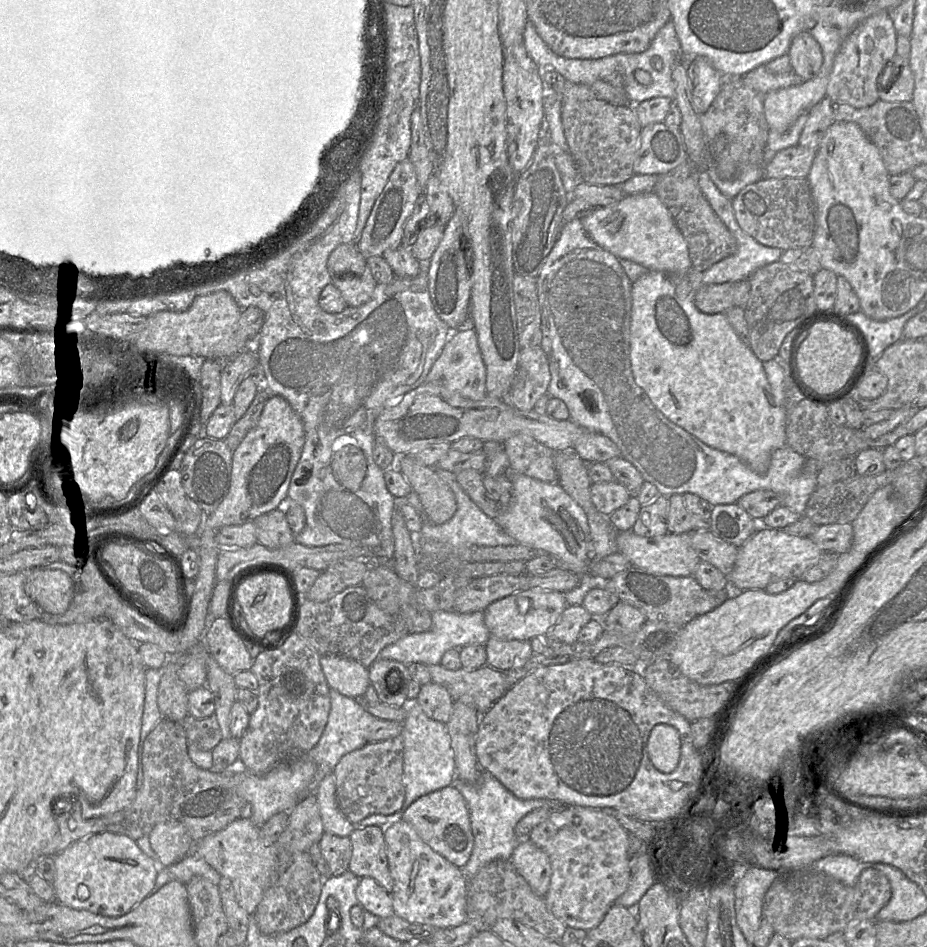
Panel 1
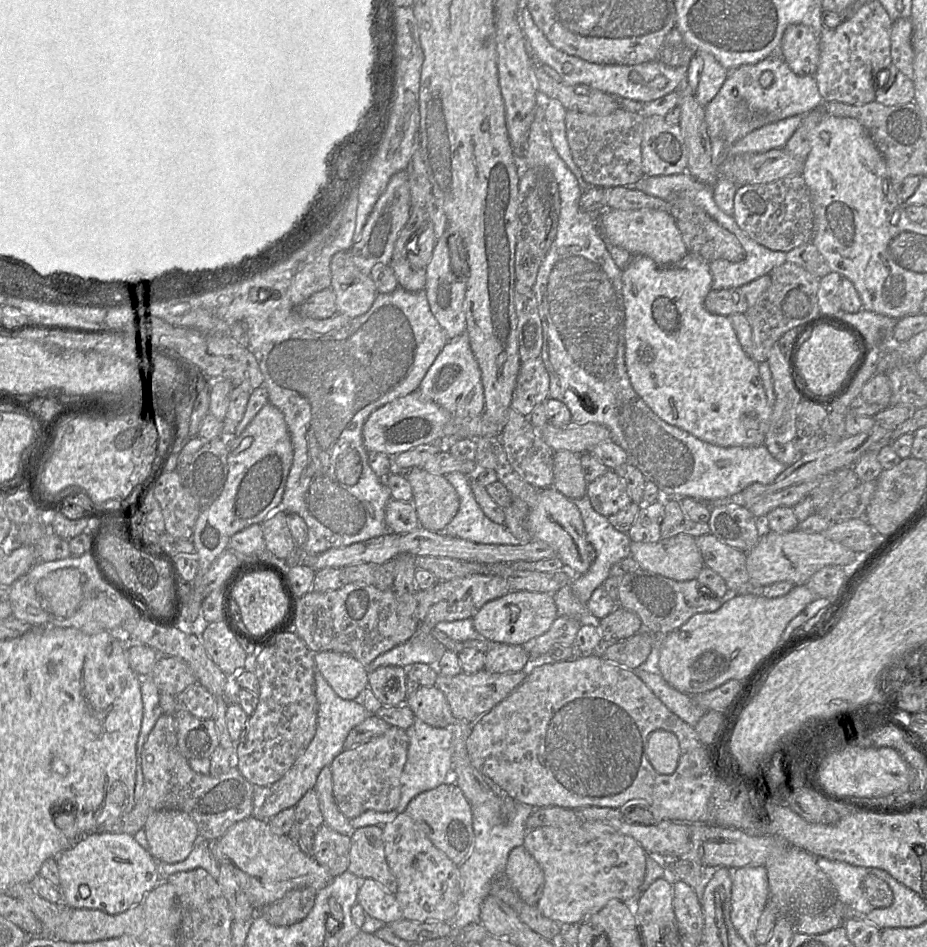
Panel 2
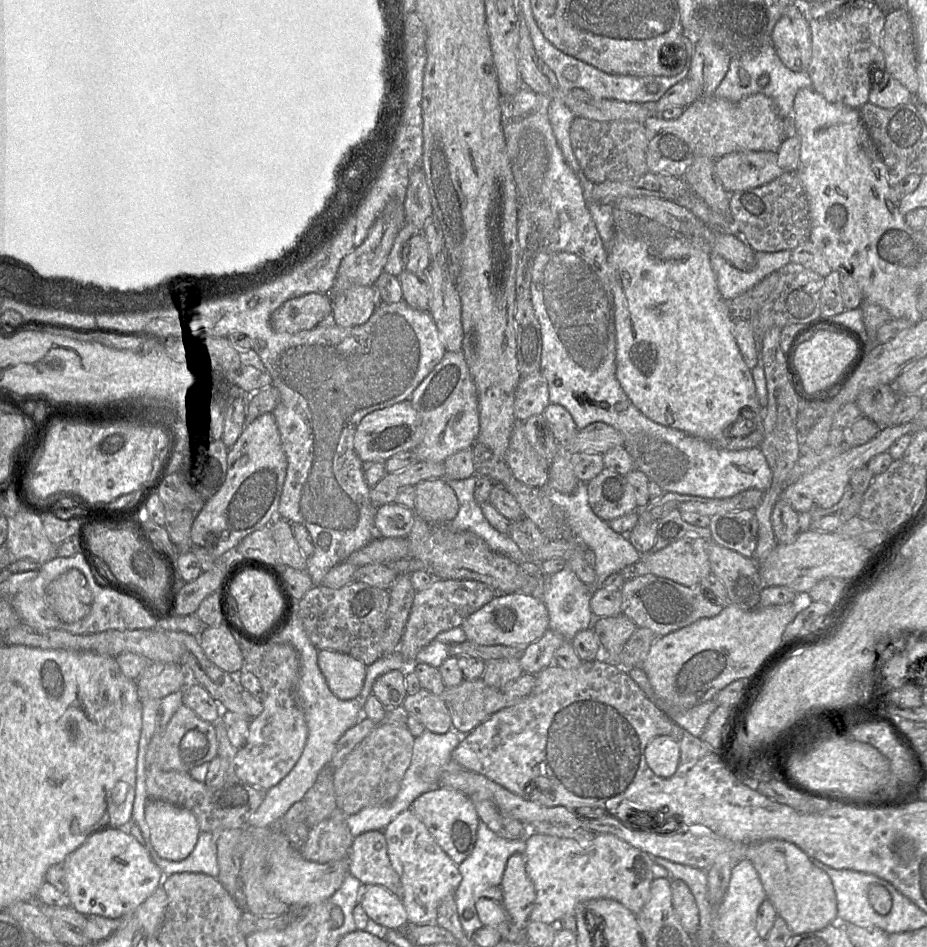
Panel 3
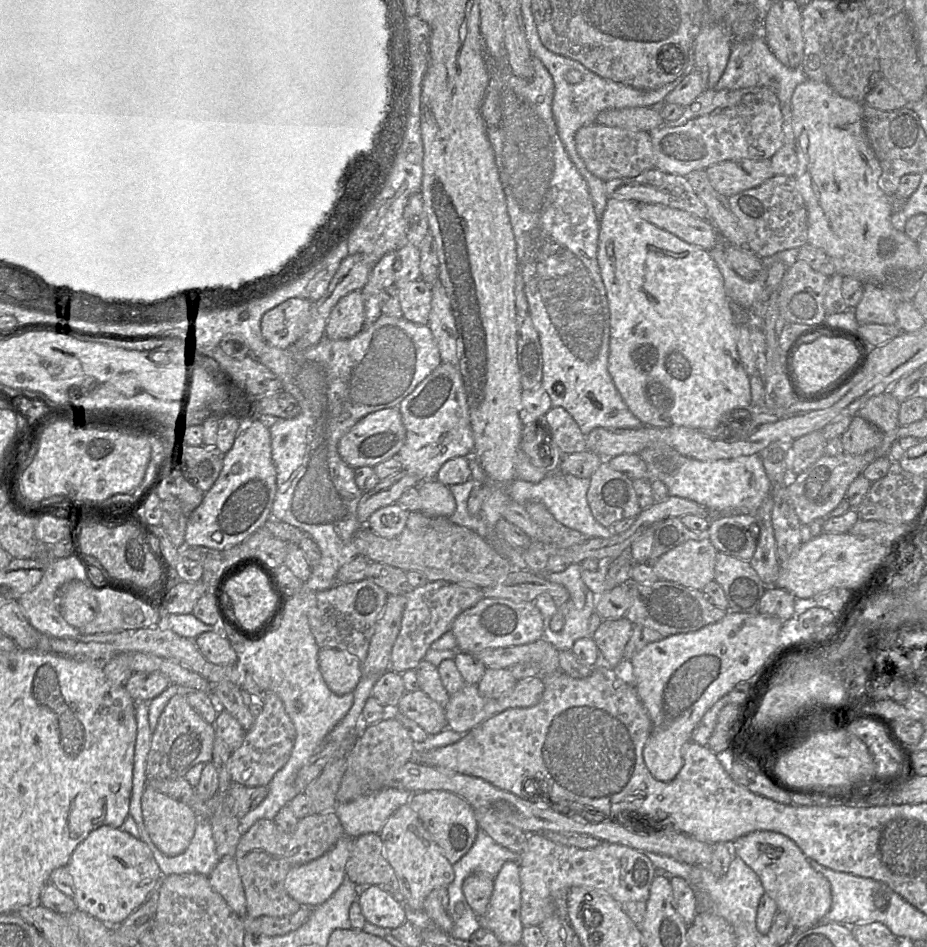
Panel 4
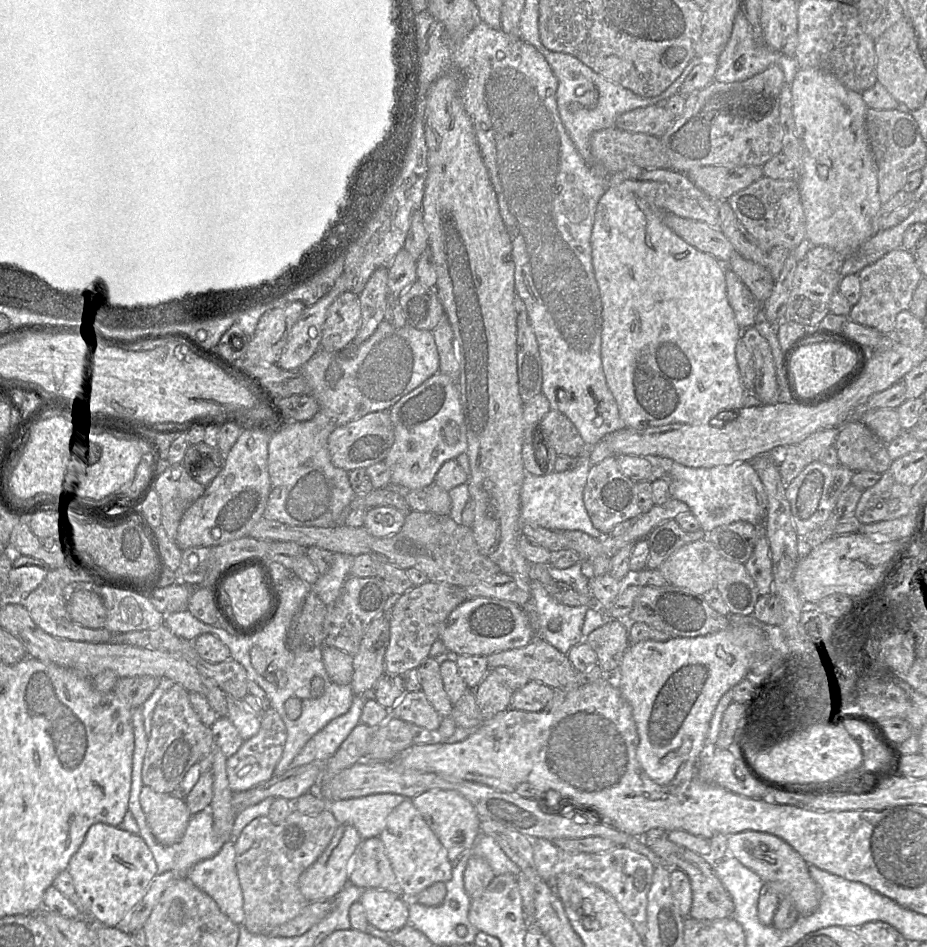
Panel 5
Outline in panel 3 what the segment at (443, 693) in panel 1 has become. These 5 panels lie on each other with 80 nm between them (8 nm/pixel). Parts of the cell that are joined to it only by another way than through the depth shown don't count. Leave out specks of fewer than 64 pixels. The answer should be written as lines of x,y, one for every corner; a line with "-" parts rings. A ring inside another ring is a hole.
421,688
414,694
406,694
401,705
425,730
444,734
452,728
451,717
442,696

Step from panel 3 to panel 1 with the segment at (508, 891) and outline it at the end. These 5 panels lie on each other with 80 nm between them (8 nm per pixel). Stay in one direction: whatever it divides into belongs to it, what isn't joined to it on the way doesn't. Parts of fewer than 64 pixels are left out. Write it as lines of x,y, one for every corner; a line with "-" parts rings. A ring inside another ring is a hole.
525,837
514,849
510,861
536,895
546,895
552,869
549,857
542,849

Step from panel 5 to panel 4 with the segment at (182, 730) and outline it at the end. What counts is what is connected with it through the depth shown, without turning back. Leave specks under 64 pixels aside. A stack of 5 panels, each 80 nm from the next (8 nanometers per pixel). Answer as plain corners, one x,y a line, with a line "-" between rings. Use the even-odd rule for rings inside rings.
184,692
177,693
167,703
152,733
146,763
147,780
183,778
197,764
211,762
215,737
214,726
202,719
188,704

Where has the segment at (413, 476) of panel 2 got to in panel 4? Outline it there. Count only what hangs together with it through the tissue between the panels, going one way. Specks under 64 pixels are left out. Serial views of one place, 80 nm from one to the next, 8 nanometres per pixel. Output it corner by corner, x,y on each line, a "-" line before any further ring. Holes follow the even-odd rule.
436,478
426,480
418,486
423,513
433,517
450,517
455,509
456,502
449,487

